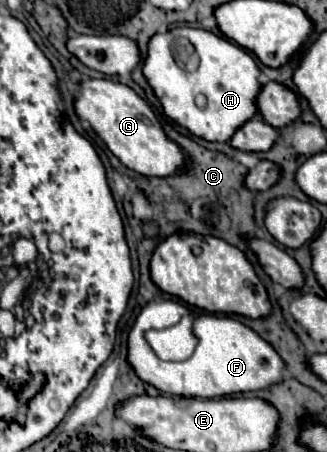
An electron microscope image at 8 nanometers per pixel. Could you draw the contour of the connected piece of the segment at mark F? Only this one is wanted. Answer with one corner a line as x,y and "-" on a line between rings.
173,300
149,302
143,312
137,316
131,332
129,332
129,364
137,372
137,376
157,390
165,394
177,394
185,398
219,398
227,394
243,394
263,390
273,386
275,382
283,382
285,362
273,350
269,342
265,342
259,334
255,334
249,326
239,320
215,314
201,314
195,318
193,336
197,338
197,348
191,358
183,362
165,362
161,360
149,342
145,340
145,332
153,328
167,328
177,324
189,310

